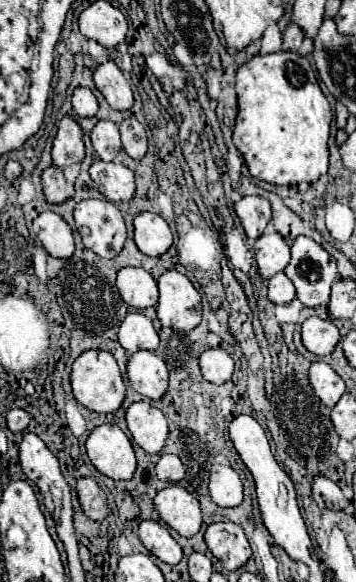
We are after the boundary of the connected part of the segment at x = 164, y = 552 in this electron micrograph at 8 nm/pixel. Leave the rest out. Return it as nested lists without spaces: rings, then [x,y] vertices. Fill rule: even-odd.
[[[142,521],[138,529],[138,537],[142,545],[156,555],[160,561],[168,565],[176,565],[182,559],[182,547],[176,543],[176,539],[170,535],[170,531],[160,525],[158,521]]]

